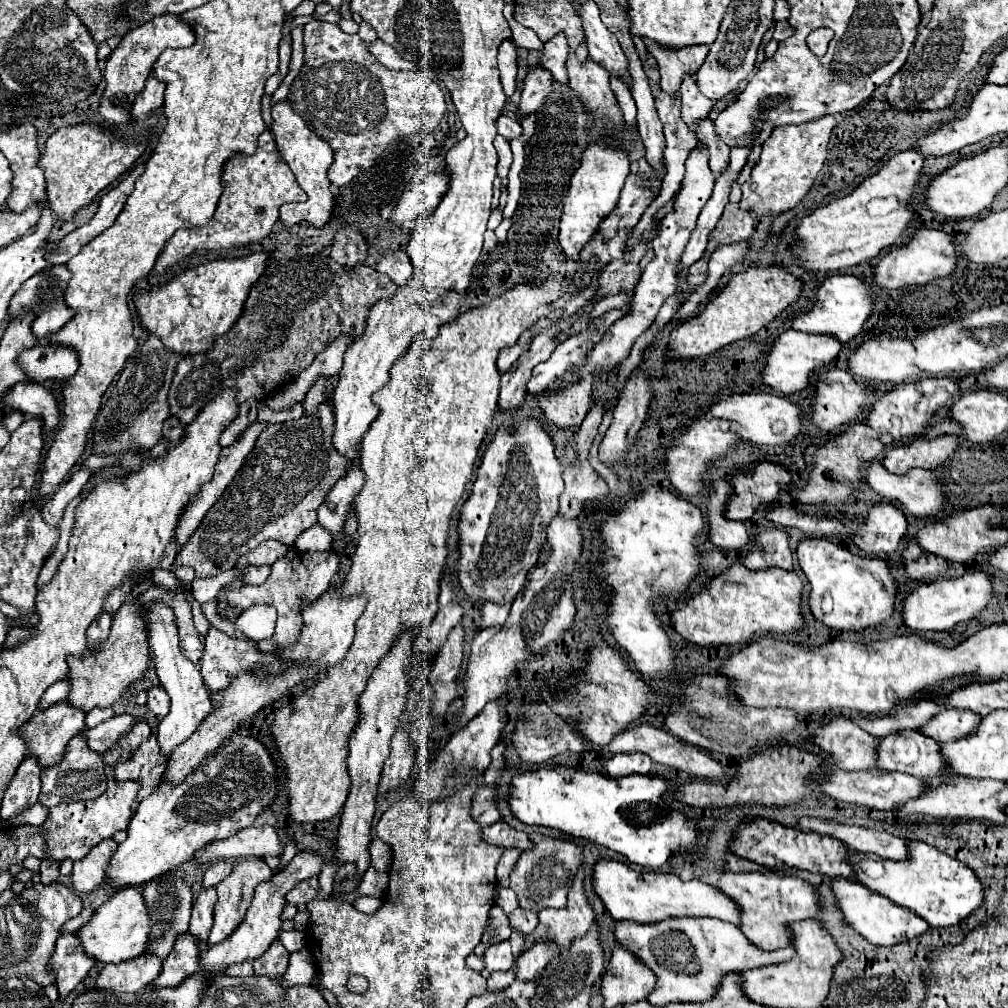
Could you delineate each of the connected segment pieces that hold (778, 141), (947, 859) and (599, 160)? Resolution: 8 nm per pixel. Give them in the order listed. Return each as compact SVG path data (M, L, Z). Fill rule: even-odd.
M825 116L799 126L779 126L765 140L759 162L753 166L751 176L741 184L743 196L739 208L751 212L753 216L777 216L795 208L817 178L823 162L827 158L827 142L833 126L837 124L835 116Z
M921 840L909 842L907 862L883 860L875 854L859 854L859 852L855 852L849 858L849 862L853 862L857 880L863 882L869 890L887 896L889 900L893 900L903 908L909 908L911 912L927 920L929 926L933 928L957 924L961 918L967 918L969 914L979 910L979 906L985 900L985 888L969 866Z
M609 140L601 142L597 146L591 146L585 152L581 166L571 176L569 192L567 192L563 216L561 216L559 244L563 248L563 254L569 260L579 260L583 246L595 236L599 224L617 208L619 194L625 186L627 174L629 174L629 160L621 150L617 150L613 142Z

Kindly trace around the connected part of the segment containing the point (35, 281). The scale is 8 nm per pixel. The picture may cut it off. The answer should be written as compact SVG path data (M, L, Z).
M55 264L51 266L49 270L43 268L41 272L37 272L35 276L31 276L25 284L21 284L21 288L17 290L17 296L11 298L9 302L9 314L11 318L9 320L15 320L19 316L19 312L33 312L35 314L35 320L31 322L31 330L35 334L35 338L45 338L49 334L55 334L57 330L61 330L75 314L73 308L69 308L65 304L65 290L67 290L67 282L69 282L71 274L69 274L69 268L67 264Z

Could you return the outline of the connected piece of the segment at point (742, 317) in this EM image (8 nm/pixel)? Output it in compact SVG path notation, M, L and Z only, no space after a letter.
M777 264L767 266L767 268L753 266L753 268L749 268L749 270L741 272L741 274L735 274L731 278L731 282L725 288L721 288L721 292L705 306L705 310L699 316L691 318L689 322L681 324L679 328L675 328L671 332L669 348L673 352L667 352L667 354L671 358L697 358L697 356L707 356L707 354L711 354L711 352L715 352L715 350L719 350L719 348L735 342L735 340L749 338L749 336L757 334L769 322L773 322L789 304L797 302L801 292L803 292L803 282L797 276L793 276L785 266L777 266Z

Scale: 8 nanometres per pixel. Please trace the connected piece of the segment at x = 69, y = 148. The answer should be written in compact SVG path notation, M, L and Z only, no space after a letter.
M93 124L59 128L53 136L49 136L45 144L45 154L37 162L45 170L47 196L55 216L61 222L73 222L77 210L91 204L91 200L103 188L107 188L123 172L127 172L133 162L143 154L143 150L145 142L113 138Z

